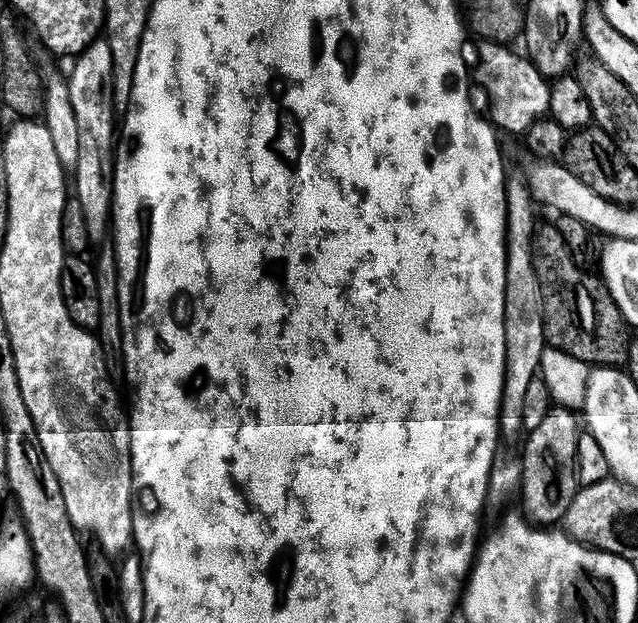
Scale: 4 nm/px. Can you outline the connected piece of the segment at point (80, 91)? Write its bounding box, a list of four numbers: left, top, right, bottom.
[67,41,118,244]

